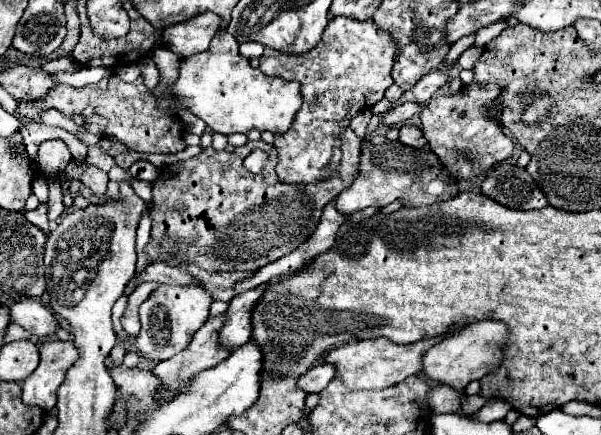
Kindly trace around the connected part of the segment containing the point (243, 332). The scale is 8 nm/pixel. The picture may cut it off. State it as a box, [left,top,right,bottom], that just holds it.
[219,288,263,352]

